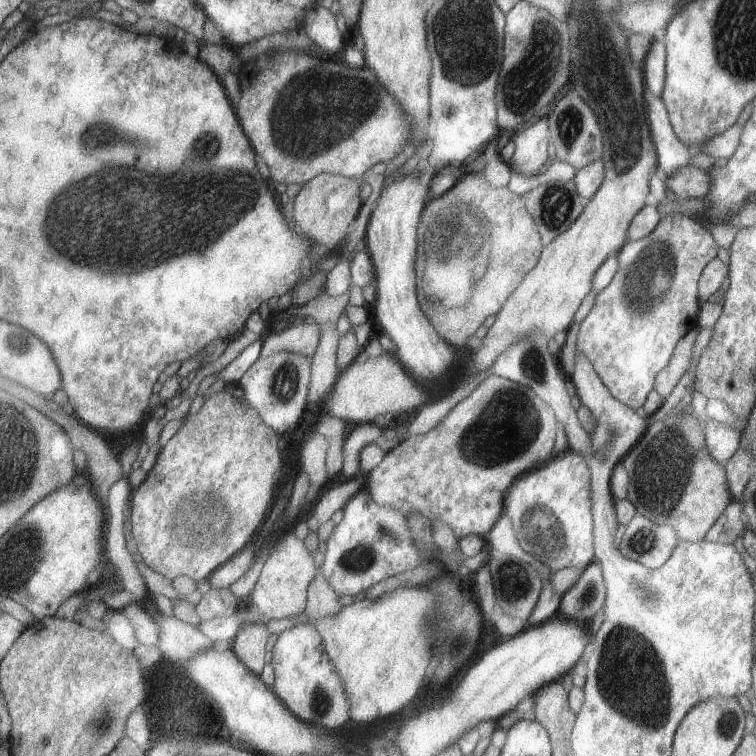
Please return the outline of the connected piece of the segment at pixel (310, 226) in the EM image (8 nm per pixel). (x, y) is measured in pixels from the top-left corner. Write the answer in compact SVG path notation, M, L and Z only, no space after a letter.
M322 172L320 176L303 185L302 192L295 199L294 223L298 229L310 236L317 246L326 253L336 250L346 240L348 232L353 228L353 222L362 212L362 184L360 178L350 178L344 174Z

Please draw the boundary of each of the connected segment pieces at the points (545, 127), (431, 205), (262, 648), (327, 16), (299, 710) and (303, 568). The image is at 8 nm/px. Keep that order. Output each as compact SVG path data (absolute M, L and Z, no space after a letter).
M547 118L539 119L512 138L515 151L509 165L513 172L522 176L536 176L550 157L548 146L551 144L551 132Z
M484 173L466 174L464 178L459 179L458 184L448 194L442 196L435 196L431 193L428 196L428 208L424 213L424 218L420 227L420 260L418 260L418 274L420 274L420 302L424 306L424 310L428 312L428 316L432 318L432 322L436 325L436 328L440 331L441 335L444 335L456 348L464 348L472 336L478 334L478 330L485 326L488 316L497 315L500 310L507 304L508 296L518 288L518 284L524 280L524 276L536 266L538 262L538 256L543 254L540 250L543 250L544 242L542 241L542 235L540 234L539 227L536 226L535 219L531 217L530 211L526 208L523 195L516 194L508 189L508 187L496 188L488 182L488 178L484 176Z
M250 622L242 628L232 646L238 656L259 675L264 674L268 662L268 642L272 630L268 624L262 622Z
M318 5L308 14L304 28L315 43L331 54L344 50L347 41L342 30L338 28L338 17L332 10Z
M304 622L286 630L275 644L273 650L274 668L277 681L276 694L286 702L292 712L302 720L322 726L325 730L344 728L352 718L352 702L346 692L344 678L328 652L326 638L318 626Z
M292 532L286 538L279 538L271 557L264 567L262 578L254 591L254 608L268 619L285 619L302 616L309 607L310 588L318 580L320 566L316 562L315 553Z

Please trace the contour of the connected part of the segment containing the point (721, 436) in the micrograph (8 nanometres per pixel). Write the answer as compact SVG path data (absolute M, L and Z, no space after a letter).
M708 419L705 423L706 448L710 456L725 465L741 446L741 432L724 424Z

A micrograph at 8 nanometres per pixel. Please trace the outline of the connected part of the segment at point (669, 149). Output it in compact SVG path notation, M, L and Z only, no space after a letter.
M648 86L644 88L644 104L652 142L657 150L657 170L667 178L676 170L690 165L693 152L678 140L664 101L654 96Z

